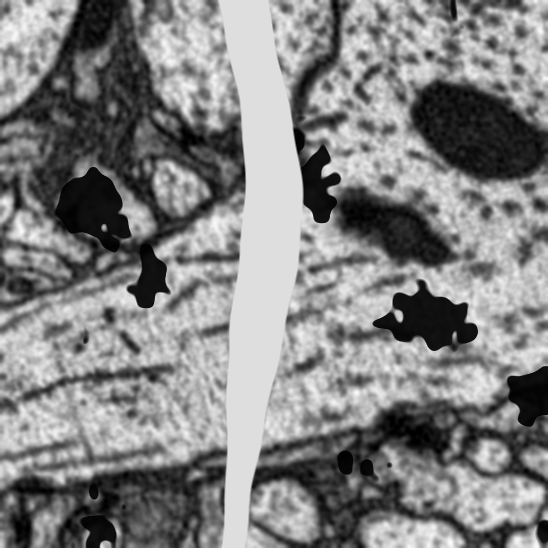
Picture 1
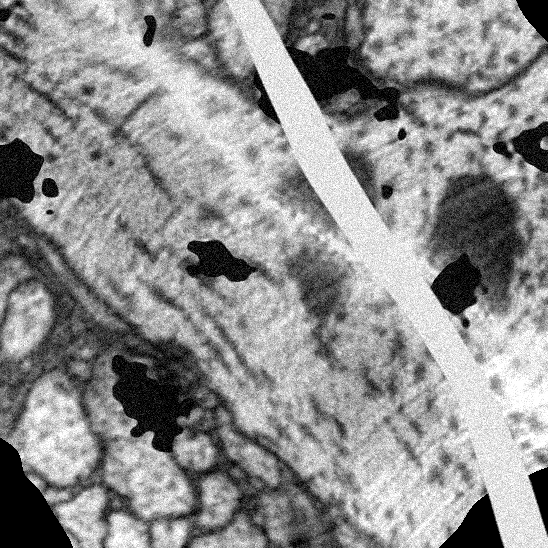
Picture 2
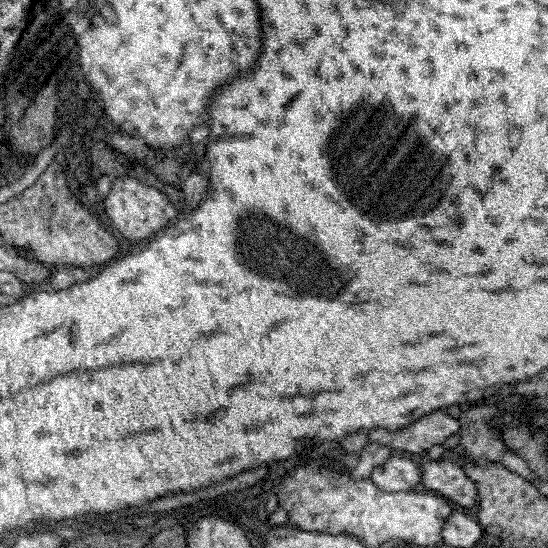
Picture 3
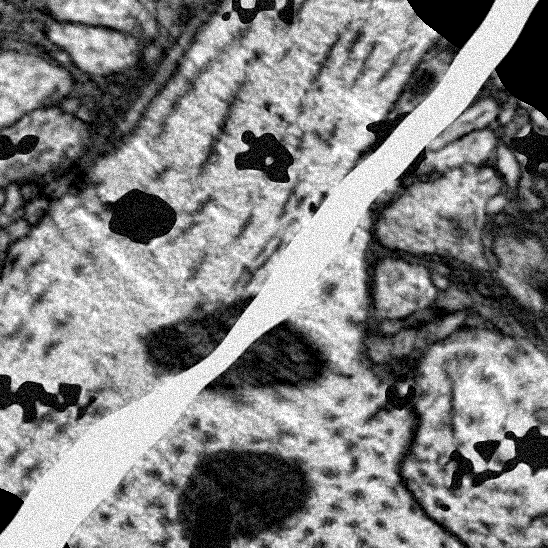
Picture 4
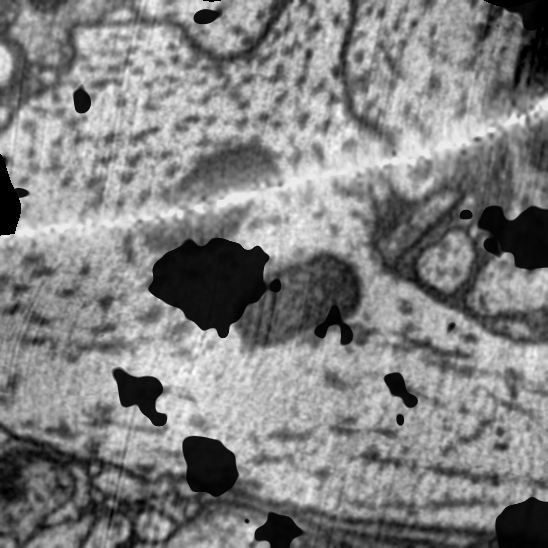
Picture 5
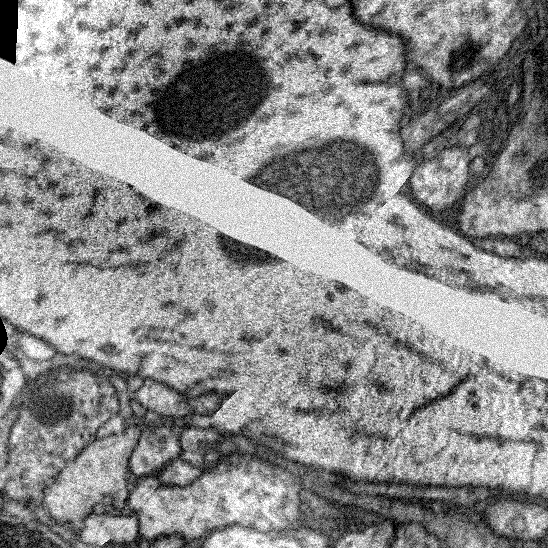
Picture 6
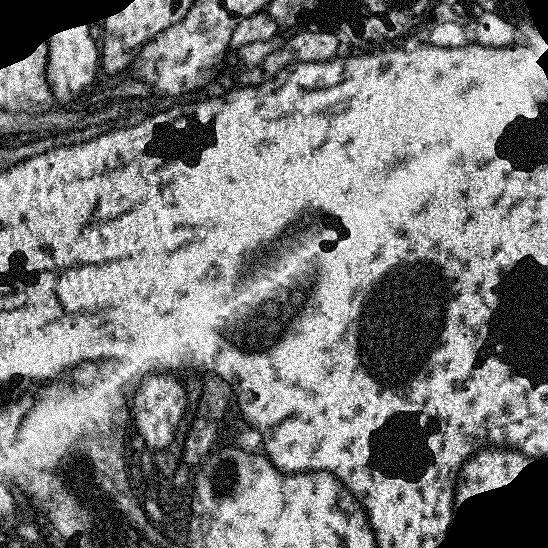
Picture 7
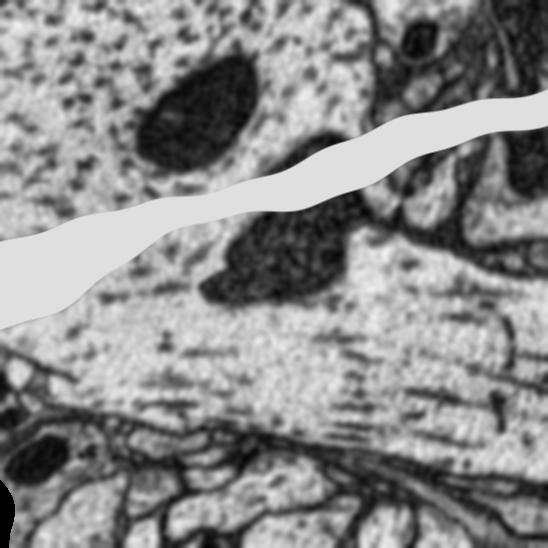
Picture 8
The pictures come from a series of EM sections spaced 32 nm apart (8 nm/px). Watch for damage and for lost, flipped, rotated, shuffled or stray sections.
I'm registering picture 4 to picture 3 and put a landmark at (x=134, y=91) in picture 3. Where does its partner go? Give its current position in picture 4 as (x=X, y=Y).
(x=476, y=368)

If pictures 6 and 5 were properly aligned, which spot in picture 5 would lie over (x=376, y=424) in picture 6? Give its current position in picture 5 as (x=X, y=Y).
(x=349, y=467)

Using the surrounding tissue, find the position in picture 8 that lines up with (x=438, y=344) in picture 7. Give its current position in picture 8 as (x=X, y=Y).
(x=178, y=83)

